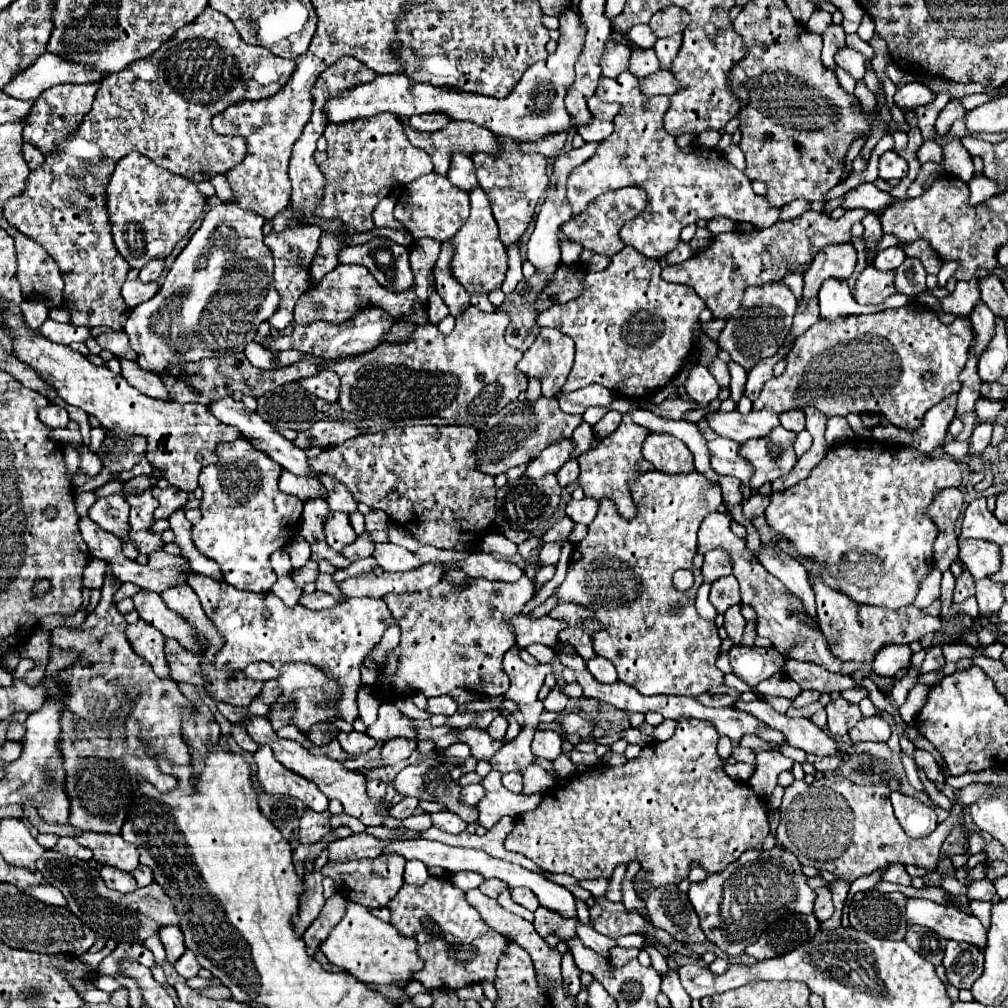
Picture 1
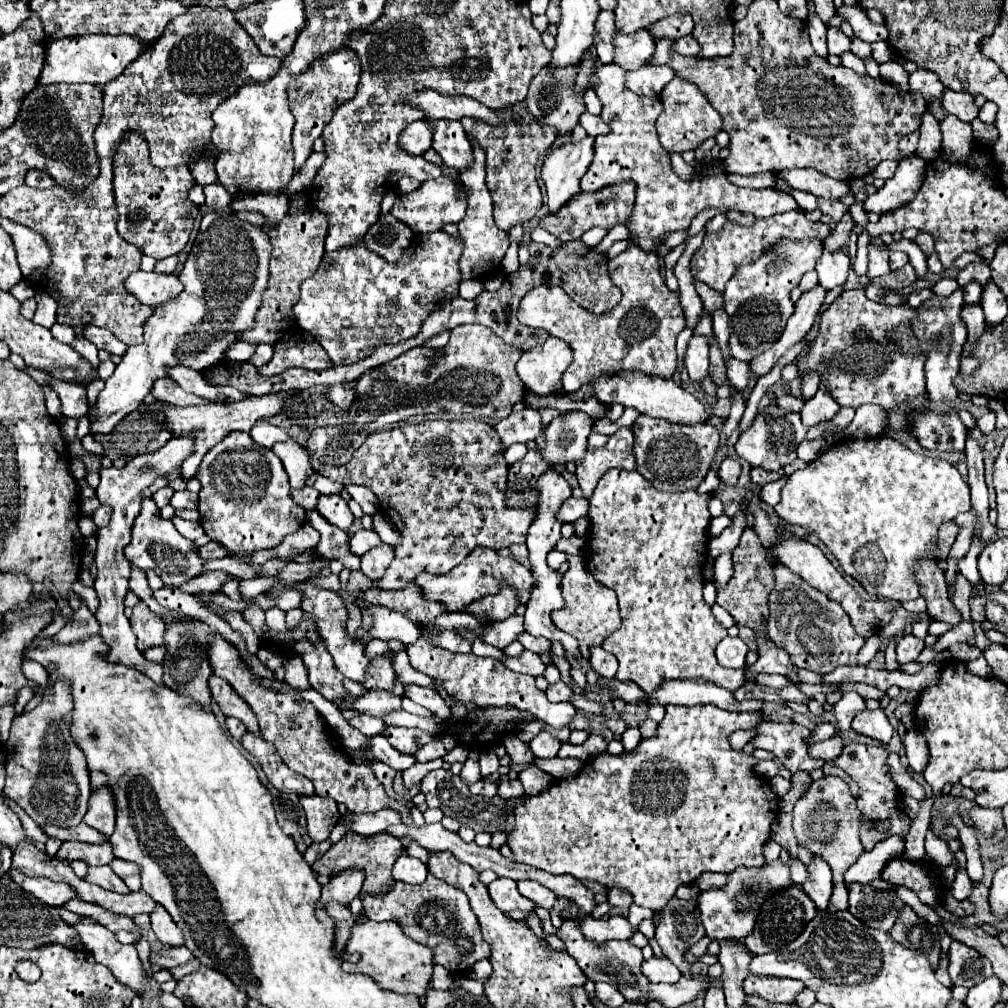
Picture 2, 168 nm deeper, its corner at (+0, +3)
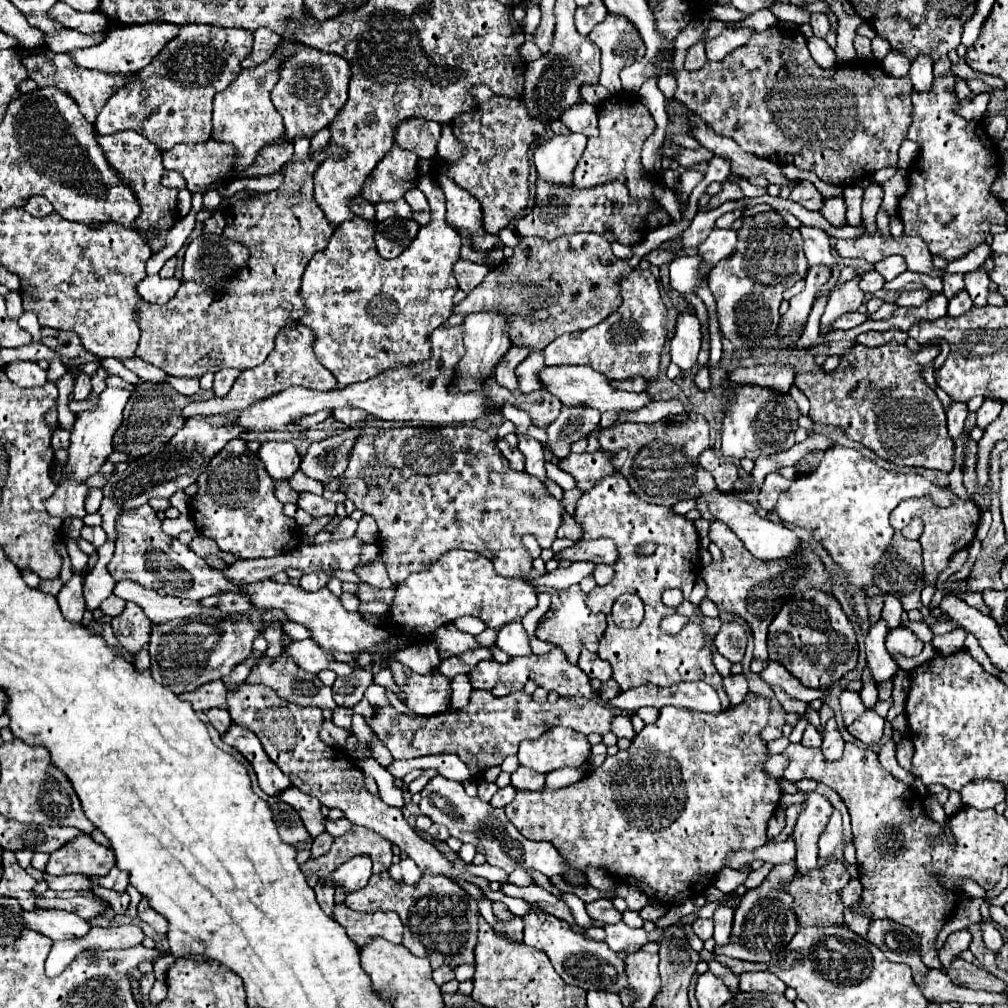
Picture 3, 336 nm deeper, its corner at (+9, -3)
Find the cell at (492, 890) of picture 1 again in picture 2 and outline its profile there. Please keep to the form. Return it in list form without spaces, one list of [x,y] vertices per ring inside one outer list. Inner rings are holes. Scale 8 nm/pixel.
[[[496,878],[494,882],[488,884],[488,892],[490,892],[492,902],[504,912],[510,912],[510,910],[534,910],[534,902],[520,896],[520,892],[516,890],[514,880]]]

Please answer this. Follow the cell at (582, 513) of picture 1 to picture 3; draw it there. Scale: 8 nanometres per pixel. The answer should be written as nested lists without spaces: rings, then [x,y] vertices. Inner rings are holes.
[[[403,426],[403,428],[389,428],[377,434],[361,434],[355,442],[355,446],[349,452],[349,464],[347,470],[329,484],[329,490],[333,492],[343,492],[359,510],[363,510],[365,514],[373,516],[377,526],[379,526],[379,548],[381,548],[381,558],[383,564],[387,568],[387,574],[391,578],[393,584],[401,584],[409,574],[413,572],[421,572],[427,570],[441,554],[443,550],[453,550],[453,548],[461,548],[461,550],[473,550],[477,554],[481,554],[483,558],[489,558],[493,562],[493,568],[497,570],[497,574],[507,576],[507,578],[525,578],[529,574],[529,570],[533,568],[533,558],[527,558],[527,550],[521,544],[521,538],[525,534],[535,536],[535,540],[539,542],[541,548],[551,548],[553,540],[557,538],[557,528],[561,524],[561,502],[555,500],[543,486],[541,482],[537,482],[537,478],[533,478],[531,474],[525,472],[515,472],[509,462],[505,460],[505,456],[499,452],[495,440],[479,428],[469,428],[469,426],[457,426],[457,428],[411,428],[411,426]]]

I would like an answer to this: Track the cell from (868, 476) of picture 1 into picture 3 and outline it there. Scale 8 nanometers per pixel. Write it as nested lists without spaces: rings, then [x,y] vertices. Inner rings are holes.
[[[833,446],[825,452],[813,474],[793,480],[791,488],[779,496],[775,510],[783,522],[809,530],[841,566],[851,586],[865,588],[875,584],[873,568],[893,540],[889,514],[901,500],[925,494],[931,494],[937,506],[949,506],[955,500],[949,488],[933,486],[919,474],[887,472],[853,448]]]

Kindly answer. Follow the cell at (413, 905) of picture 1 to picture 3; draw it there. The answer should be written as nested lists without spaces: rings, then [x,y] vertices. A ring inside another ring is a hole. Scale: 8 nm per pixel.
[[[383,870],[381,874],[373,874],[365,888],[349,892],[345,898],[345,904],[359,912],[395,910],[401,916],[401,922],[405,926],[403,946],[415,956],[429,958],[431,968],[439,968],[443,964],[449,964],[451,968],[455,968],[459,964],[475,962],[473,950],[477,944],[477,916],[479,916],[477,900],[469,898],[469,894],[465,894],[465,890],[461,890],[461,886],[457,886],[457,882],[453,882],[453,878],[445,878],[445,874],[423,874],[415,884],[403,884],[403,882],[393,880],[389,870]]]

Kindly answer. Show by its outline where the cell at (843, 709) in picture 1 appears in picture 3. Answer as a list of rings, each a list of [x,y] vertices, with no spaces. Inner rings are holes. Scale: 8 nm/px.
[[[845,690],[843,694],[841,694],[841,712],[843,712],[843,720],[845,720],[845,724],[849,726],[849,724],[853,724],[867,708],[865,708],[865,704],[863,704],[863,700],[861,700],[861,696],[857,694],[857,692],[851,692],[851,690]]]

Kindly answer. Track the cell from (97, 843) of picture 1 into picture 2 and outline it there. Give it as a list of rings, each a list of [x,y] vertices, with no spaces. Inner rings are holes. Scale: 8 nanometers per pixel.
[[[44,824],[42,830],[48,836],[60,838],[62,842],[66,842],[66,840],[78,840],[78,842],[88,842],[88,844],[104,844],[104,842],[108,842],[108,836],[102,836],[102,832],[94,832],[94,828],[90,828],[86,824],[78,824],[74,828],[54,828],[50,824]]]

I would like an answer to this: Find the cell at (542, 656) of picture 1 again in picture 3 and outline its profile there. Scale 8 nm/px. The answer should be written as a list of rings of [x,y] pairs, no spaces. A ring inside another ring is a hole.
[[[519,622],[505,624],[497,634],[497,646],[509,656],[527,656],[531,652],[527,632]]]

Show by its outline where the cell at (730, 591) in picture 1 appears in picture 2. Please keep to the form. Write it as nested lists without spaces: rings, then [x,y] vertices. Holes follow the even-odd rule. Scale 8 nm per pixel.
[[[722,554],[714,560],[714,586],[716,590],[722,590],[730,578],[734,574],[734,566],[732,566],[732,556],[730,554]]]

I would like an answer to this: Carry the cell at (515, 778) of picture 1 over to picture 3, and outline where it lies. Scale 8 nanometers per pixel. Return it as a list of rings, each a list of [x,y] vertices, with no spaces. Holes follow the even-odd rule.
[[[507,786],[507,788],[501,788],[495,792],[495,796],[491,798],[491,806],[493,808],[505,808],[509,802],[513,802],[515,798],[515,788],[513,786]]]

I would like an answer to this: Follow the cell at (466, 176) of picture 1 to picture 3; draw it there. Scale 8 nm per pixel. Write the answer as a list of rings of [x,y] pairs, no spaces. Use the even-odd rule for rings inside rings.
[[[407,118],[397,124],[395,144],[415,152],[419,158],[433,158],[437,154],[439,136],[441,124],[427,118]]]

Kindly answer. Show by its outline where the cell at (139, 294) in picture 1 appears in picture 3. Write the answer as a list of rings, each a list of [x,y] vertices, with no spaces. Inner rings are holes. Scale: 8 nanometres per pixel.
[[[147,276],[145,280],[141,280],[137,284],[137,292],[139,296],[145,300],[145,302],[151,302],[151,304],[165,304],[169,302],[177,290],[179,290],[181,282],[177,278],[169,278],[169,280],[163,280],[159,276]]]

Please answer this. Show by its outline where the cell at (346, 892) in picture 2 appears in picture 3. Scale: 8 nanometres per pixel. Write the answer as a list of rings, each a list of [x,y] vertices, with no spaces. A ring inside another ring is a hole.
[[[355,856],[343,866],[333,872],[333,882],[343,884],[345,892],[355,892],[369,882],[371,876],[371,858],[369,856]]]

